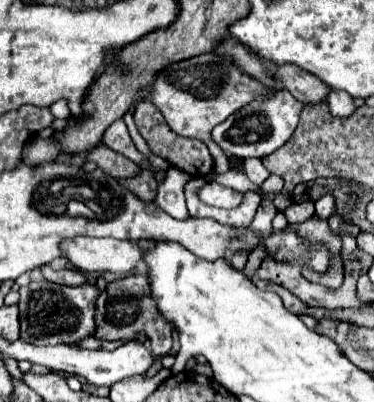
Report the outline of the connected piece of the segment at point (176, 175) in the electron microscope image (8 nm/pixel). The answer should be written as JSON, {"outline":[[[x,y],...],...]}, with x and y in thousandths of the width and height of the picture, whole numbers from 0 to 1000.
{"outline":[[[455,415],[439,455],[422,460],[417,510],[471,545],[497,545],[503,540],[497,495],[492,495],[492,460],[497,460],[503,445],[508,445],[508,435],[487,430],[481,420]]]}

